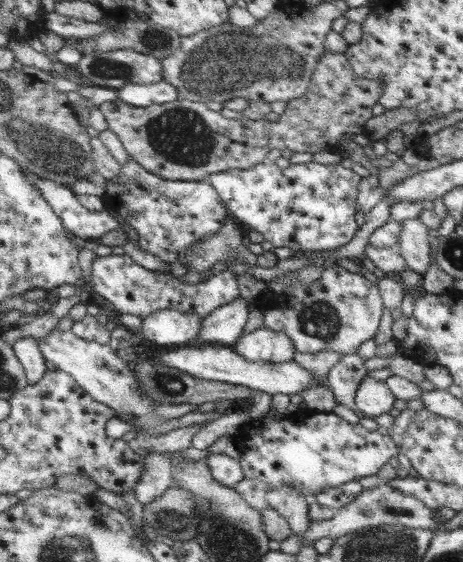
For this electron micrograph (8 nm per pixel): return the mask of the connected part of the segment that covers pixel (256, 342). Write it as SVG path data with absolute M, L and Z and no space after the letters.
M261 327L245 334L235 346L249 361L285 363L299 356L296 342L289 334Z

